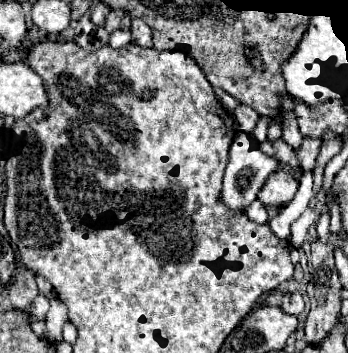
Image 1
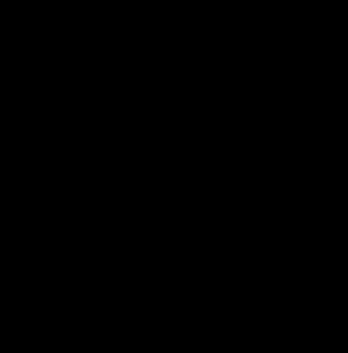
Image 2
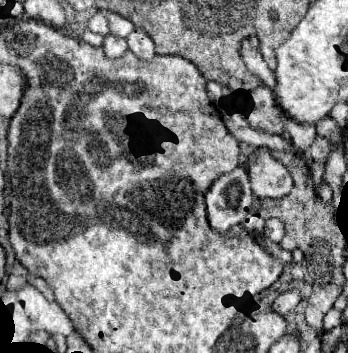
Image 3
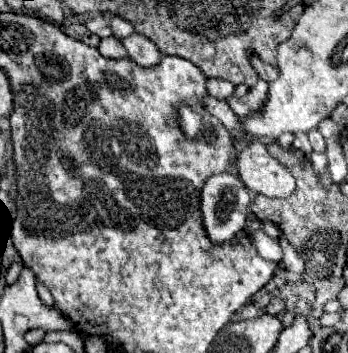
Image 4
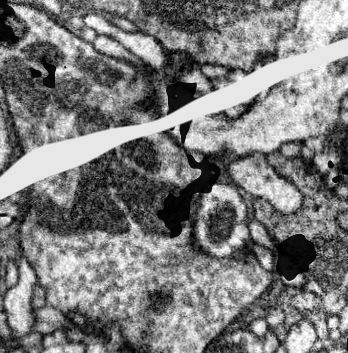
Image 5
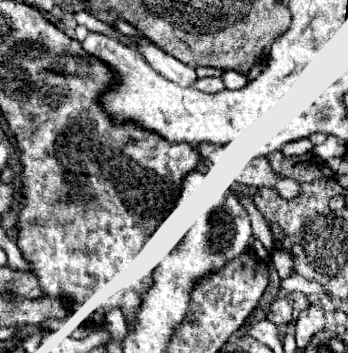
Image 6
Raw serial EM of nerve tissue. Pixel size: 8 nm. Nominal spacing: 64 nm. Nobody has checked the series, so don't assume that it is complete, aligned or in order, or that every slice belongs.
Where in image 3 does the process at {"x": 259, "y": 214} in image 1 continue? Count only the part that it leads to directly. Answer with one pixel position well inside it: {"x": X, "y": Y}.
{"x": 254, "y": 223}

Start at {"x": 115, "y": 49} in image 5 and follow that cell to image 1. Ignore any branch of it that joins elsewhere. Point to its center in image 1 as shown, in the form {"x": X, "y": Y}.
{"x": 122, "y": 38}

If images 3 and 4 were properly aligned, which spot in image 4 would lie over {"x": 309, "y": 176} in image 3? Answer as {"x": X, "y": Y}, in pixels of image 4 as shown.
{"x": 309, "y": 176}

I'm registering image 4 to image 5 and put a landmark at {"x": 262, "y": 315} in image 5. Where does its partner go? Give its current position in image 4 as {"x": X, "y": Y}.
{"x": 259, "y": 305}

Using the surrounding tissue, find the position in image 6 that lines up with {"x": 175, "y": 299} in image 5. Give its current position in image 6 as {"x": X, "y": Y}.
{"x": 184, "y": 305}

